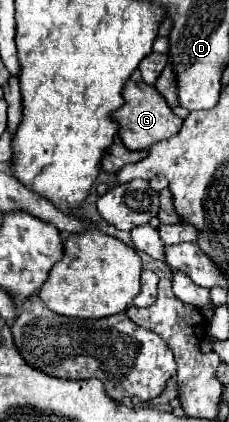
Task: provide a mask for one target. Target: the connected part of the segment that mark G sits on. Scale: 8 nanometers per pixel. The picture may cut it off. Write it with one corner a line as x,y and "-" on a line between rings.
128,80
124,84
122,90
124,96
124,106
118,108
112,118
118,122
118,136
124,142
126,148
130,150
144,150
160,140
166,140
170,136
174,136
180,126
182,126
182,118
178,118
172,108
166,104
166,100
160,96
160,92
154,86
148,86
144,82
132,82

